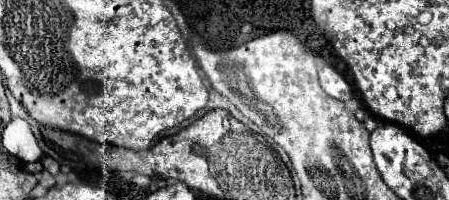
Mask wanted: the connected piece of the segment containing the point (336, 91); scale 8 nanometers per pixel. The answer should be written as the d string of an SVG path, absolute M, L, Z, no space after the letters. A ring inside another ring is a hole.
M325 65L321 71L319 71L319 83L323 87L323 91L339 101L349 101L351 99L351 87L349 83L345 81L345 77L331 65Z

